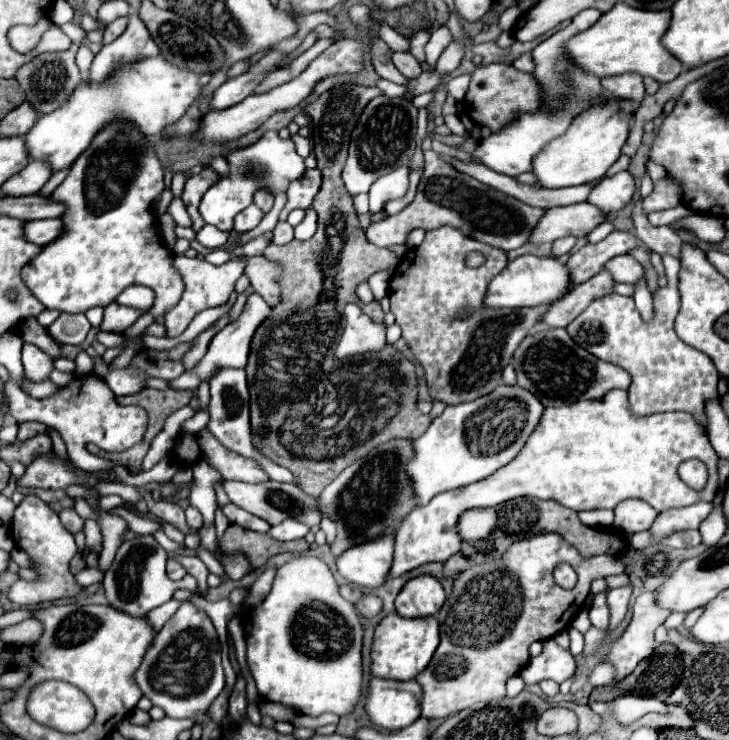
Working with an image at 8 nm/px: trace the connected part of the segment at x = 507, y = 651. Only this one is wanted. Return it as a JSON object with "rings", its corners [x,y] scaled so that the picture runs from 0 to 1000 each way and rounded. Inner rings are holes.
{"rings":[[[757,719],[730,724],[724,732],[711,730],[689,754],[631,773],[620,803],[601,827],[604,873],[587,903],[571,914],[582,932],[579,968],[609,973],[653,949],[691,943],[694,919],[724,897],[727,870],[752,865],[782,846],[809,803],[812,784],[853,773],[856,762],[848,754],[834,749],[798,754],[787,738]],[[768,759],[779,759],[793,776],[785,797],[774,797],[760,786],[757,770]]]}

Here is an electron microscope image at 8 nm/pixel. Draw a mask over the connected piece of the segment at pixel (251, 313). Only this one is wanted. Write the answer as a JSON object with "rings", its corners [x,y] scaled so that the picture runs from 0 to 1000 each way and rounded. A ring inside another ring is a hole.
{"rings":[[[343,397],[343,416],[335,416],[332,424],[316,435],[296,457],[288,462],[285,481],[274,489],[274,505],[280,514],[288,514],[302,495],[335,497],[340,489],[343,459],[348,446],[370,427],[370,414],[357,397]]]}

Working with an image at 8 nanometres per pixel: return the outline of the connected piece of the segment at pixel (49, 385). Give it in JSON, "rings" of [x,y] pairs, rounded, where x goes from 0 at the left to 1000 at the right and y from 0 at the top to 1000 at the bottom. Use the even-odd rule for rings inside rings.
{"rings":[[[33,512],[32,518],[29,516],[29,524],[37,532],[51,539],[67,536],[75,532],[81,526],[67,512],[55,518],[41,516],[40,514]]]}

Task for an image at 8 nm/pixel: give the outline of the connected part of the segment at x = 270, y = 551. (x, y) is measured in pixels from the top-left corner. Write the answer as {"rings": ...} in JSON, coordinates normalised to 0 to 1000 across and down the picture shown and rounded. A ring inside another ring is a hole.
{"rings":[[[324,708],[313,711],[307,724],[302,727],[302,743],[307,749],[335,749],[346,765],[343,773],[359,770],[376,749],[384,746],[420,746],[422,735],[417,727],[406,732],[379,732],[376,727],[368,727],[368,722],[354,722],[346,716],[335,716]]]}

